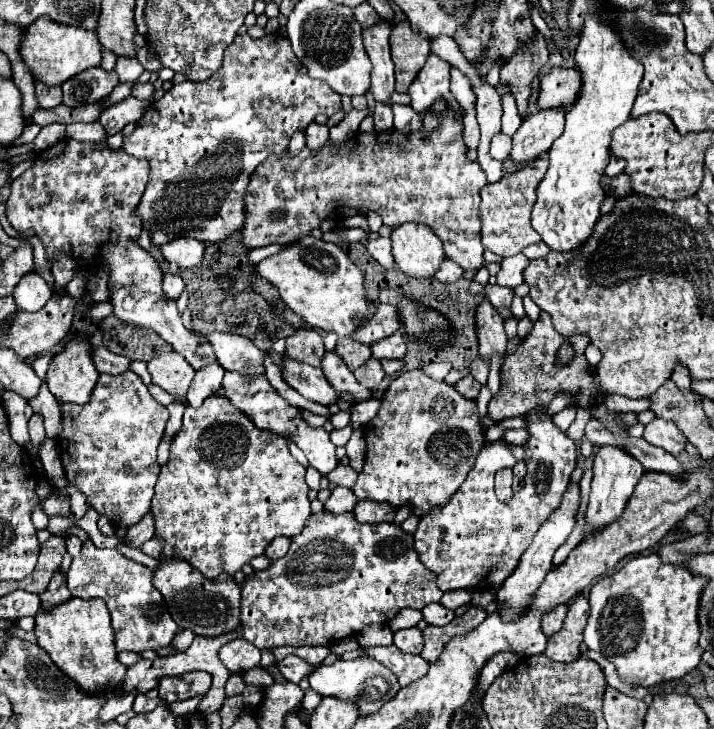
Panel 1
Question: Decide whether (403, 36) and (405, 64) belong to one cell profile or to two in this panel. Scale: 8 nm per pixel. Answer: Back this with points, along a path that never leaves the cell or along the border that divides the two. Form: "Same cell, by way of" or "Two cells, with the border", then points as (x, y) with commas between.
Same cell, by way of (406, 50)

